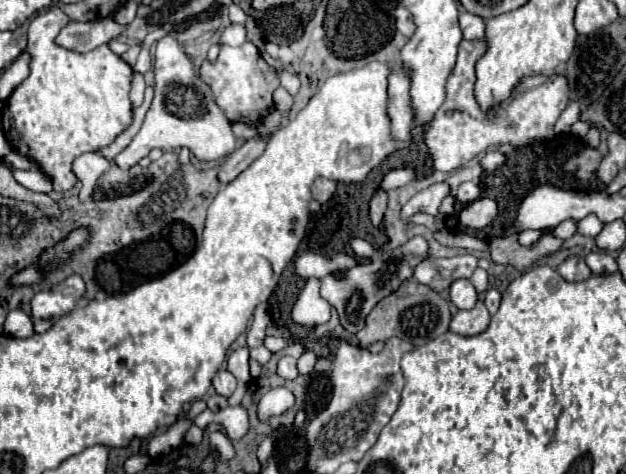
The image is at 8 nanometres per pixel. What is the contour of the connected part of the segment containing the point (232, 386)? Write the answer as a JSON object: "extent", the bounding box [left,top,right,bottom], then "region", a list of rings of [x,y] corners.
{"extent":[212,369,236,397],"region":[[[220,369],[220,371],[216,373],[212,385],[214,385],[214,389],[216,389],[218,395],[222,395],[222,397],[230,397],[230,395],[236,391],[236,377],[234,377],[230,371]]]}

